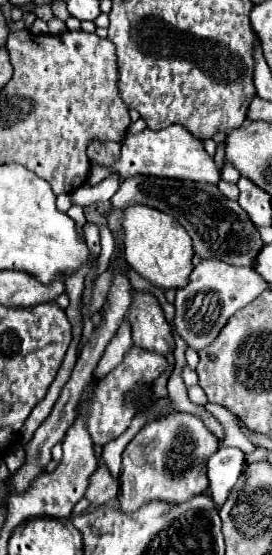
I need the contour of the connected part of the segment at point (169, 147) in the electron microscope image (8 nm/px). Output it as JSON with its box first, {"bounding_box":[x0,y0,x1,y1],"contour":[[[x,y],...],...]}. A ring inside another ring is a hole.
{"bounding_box":[89,125,221,185],"contour":[[[169,125],[159,131],[145,129],[137,135],[127,135],[121,143],[121,159],[105,169],[99,165],[91,165],[89,183],[95,185],[109,177],[111,173],[119,173],[123,179],[131,175],[155,175],[155,177],[169,177],[169,179],[189,179],[189,181],[203,181],[203,183],[219,183],[221,173],[217,169],[215,159],[205,151],[203,141],[191,135],[183,125]]]}

